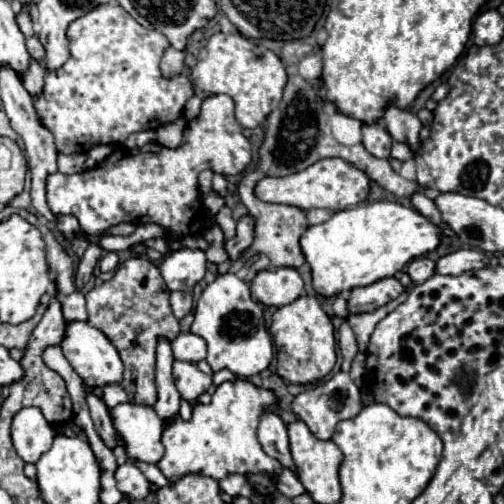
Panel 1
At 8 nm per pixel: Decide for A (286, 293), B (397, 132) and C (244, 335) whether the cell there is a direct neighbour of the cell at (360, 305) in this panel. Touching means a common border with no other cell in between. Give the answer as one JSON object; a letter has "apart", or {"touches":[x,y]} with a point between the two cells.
{"A":"apart","B":"apart","C":"apart"}

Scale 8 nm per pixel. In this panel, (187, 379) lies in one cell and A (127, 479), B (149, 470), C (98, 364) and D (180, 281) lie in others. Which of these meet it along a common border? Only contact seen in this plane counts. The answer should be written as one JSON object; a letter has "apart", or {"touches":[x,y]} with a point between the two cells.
{"A":"apart","B":"apart","C":"apart","D":"apart"}

